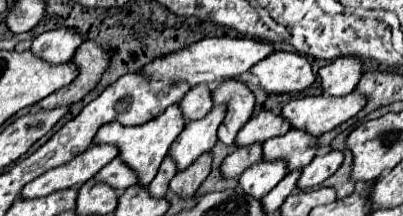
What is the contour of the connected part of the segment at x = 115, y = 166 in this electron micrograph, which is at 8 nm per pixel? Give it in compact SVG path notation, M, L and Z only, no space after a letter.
M114 158L112 162L108 162L108 166L104 166L96 176L94 176L94 182L100 182L100 184L108 184L112 186L114 190L122 192L126 190L128 186L136 184L136 174L124 166L124 162L120 158Z

